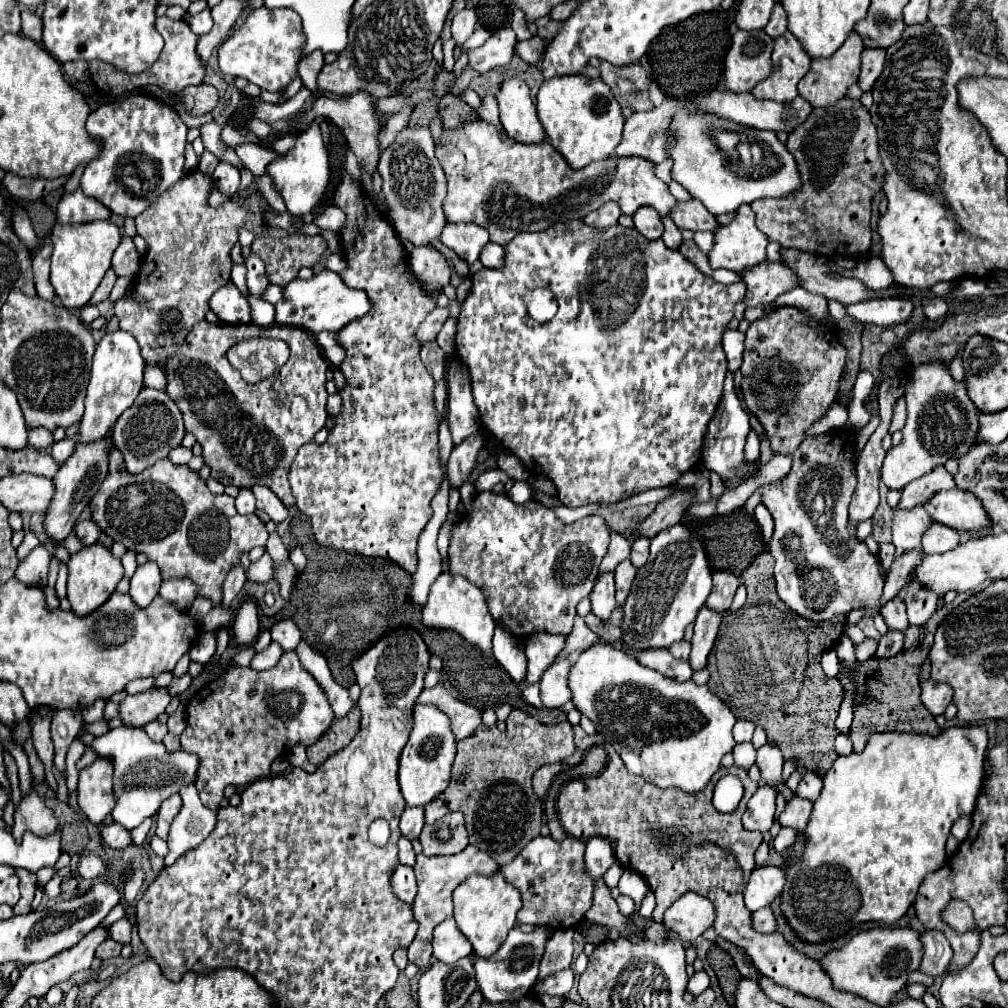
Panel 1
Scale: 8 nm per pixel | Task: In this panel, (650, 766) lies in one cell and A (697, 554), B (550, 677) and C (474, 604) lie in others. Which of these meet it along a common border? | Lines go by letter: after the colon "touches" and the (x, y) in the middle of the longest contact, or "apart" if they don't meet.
A: touches (626, 650)
B: touches (567, 678)
C: apart

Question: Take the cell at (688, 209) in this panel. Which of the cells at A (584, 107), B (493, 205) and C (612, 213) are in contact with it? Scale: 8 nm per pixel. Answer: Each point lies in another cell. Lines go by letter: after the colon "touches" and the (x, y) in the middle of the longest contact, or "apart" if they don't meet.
A: apart
B: touches (671, 218)
C: apart

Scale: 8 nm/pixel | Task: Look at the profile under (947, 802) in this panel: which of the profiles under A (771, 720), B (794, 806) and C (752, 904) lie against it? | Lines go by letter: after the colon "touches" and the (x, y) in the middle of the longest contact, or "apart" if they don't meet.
A: touches (831, 766)
B: touches (808, 821)
C: touches (784, 883)

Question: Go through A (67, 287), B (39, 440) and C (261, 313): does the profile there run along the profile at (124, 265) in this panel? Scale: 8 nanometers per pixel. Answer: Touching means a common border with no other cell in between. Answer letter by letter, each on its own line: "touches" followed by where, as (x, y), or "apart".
A: touches (114, 251)
B: apart
C: apart

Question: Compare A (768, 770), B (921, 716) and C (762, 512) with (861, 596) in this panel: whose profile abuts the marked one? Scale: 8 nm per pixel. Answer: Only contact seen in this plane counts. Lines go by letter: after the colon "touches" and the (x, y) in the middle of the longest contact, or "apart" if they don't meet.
A: apart
B: apart
C: touches (772, 519)

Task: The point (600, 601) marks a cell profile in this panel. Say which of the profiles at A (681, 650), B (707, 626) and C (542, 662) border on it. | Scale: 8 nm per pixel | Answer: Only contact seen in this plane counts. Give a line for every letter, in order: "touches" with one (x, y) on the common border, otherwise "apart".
A: apart
B: apart
C: apart

